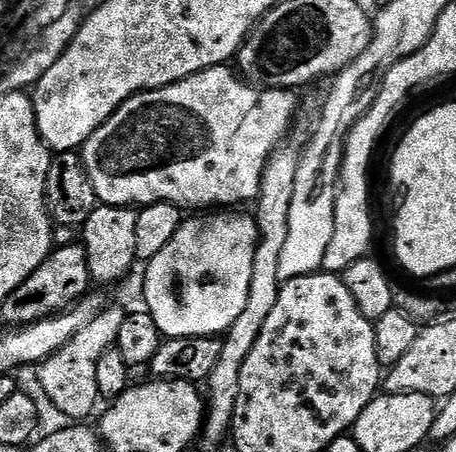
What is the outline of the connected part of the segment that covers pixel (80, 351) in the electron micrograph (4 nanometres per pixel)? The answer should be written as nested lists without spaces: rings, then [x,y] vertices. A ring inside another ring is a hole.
[[[106,306],[91,323],[80,329],[67,345],[36,366],[37,383],[40,389],[59,412],[69,417],[67,418],[68,420],[88,420],[89,418],[87,417],[94,411],[97,403],[100,403],[101,396],[98,391],[98,383],[96,382],[96,368],[106,351],[116,346],[120,328],[123,327],[123,321],[126,319],[126,312],[125,307]]]

